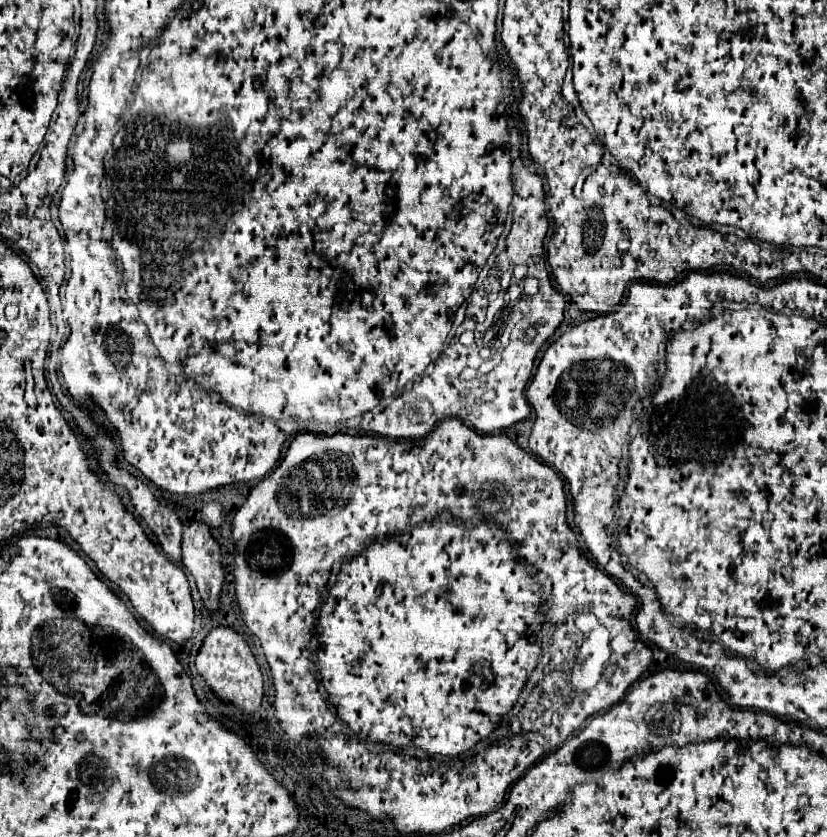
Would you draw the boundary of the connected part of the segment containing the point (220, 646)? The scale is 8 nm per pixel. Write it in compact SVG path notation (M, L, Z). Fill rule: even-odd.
M220 626L206 636L196 656L196 670L212 688L212 692L218 696L218 700L228 702L246 714L254 714L260 708L264 696L260 668L242 634L236 634L232 628Z

